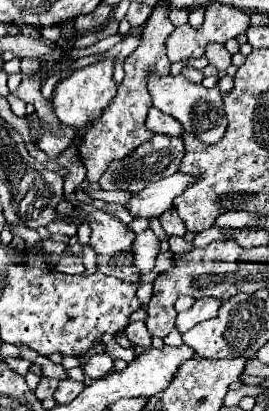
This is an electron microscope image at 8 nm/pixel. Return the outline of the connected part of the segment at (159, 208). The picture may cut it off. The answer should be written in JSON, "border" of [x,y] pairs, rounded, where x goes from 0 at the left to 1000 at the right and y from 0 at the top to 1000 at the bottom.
{"border":[[[647,421],[639,431],[610,431],[595,440],[558,445],[528,465],[498,470],[483,489],[461,499],[491,528],[595,528],[610,513],[639,509],[639,484],[669,474],[706,450],[714,431],[684,421]]]}

